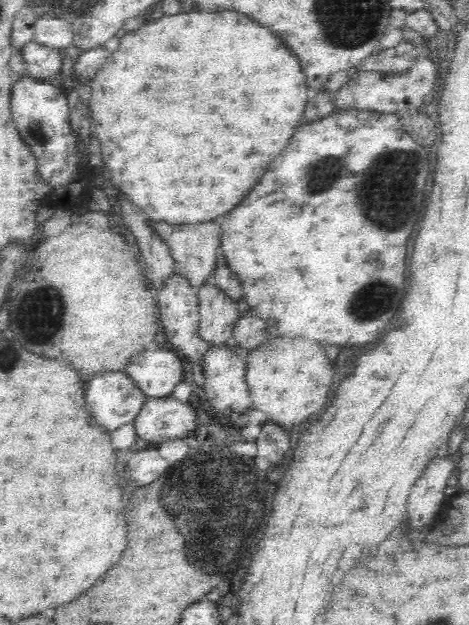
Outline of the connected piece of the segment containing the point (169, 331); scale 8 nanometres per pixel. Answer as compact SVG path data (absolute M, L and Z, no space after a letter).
M174 275L174 279L162 291L158 291L156 297L158 297L157 305L160 305L160 321L162 321L162 329L164 329L162 331L164 335L160 335L160 337L168 339L168 343L172 345L170 347L172 351L182 358L185 370L191 370L193 365L194 369L198 365L203 365L212 345L200 336L200 302L196 289L183 277Z

